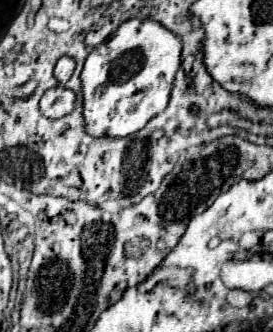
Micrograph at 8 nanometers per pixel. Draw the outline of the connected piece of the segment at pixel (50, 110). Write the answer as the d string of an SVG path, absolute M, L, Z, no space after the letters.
M65 86L49 88L39 102L41 112L53 120L67 116L73 110L73 106L75 106L75 92Z

